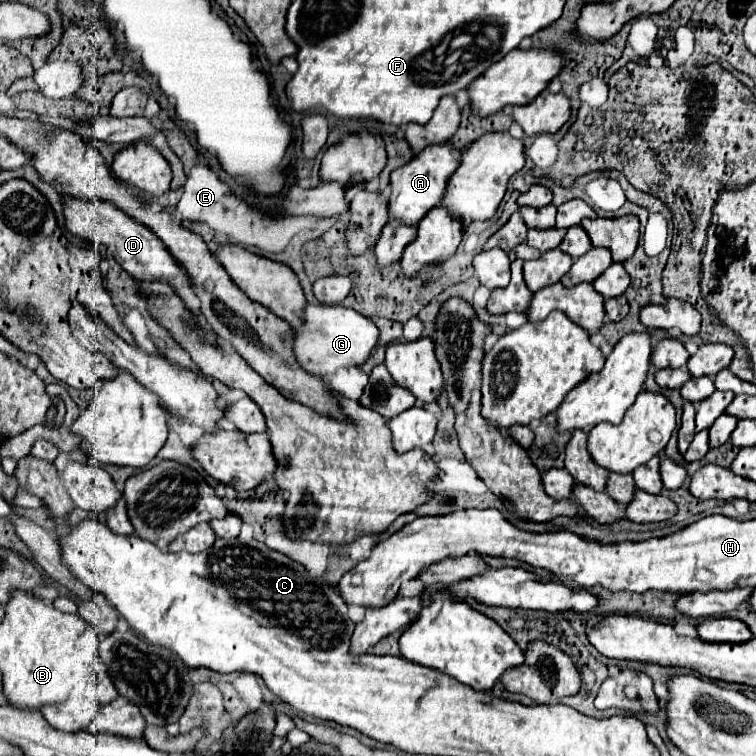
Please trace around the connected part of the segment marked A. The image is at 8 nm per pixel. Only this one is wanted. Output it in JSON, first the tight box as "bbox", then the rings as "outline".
{"bbox":[389,143,459,225],"outline":[[[449,143],[445,145],[431,145],[419,155],[415,155],[409,163],[401,165],[391,173],[391,197],[389,197],[389,217],[397,219],[405,225],[417,225],[431,207],[439,205],[447,179],[453,175],[459,163],[459,151],[453,149]]]}

